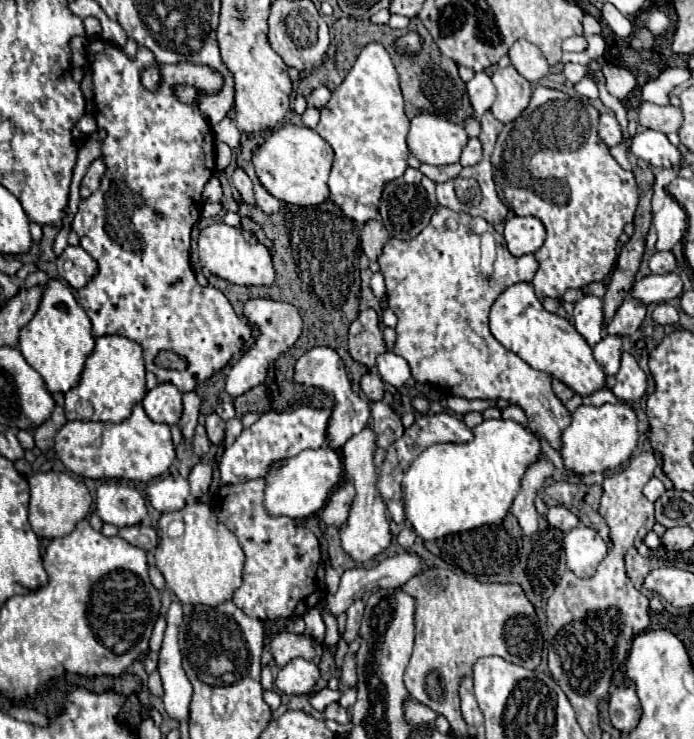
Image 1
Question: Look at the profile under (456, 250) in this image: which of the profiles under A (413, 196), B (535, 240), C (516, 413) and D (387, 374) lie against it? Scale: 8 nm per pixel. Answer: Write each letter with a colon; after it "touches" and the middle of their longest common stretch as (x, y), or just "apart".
A: touches (419, 233)
B: touches (510, 251)
C: touches (524, 413)
D: touches (406, 363)

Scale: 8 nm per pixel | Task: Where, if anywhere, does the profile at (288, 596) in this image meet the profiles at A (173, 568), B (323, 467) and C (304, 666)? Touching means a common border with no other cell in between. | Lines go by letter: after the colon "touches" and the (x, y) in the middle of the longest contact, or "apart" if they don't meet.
A: touches (238, 543)
B: touches (271, 515)
C: apart

